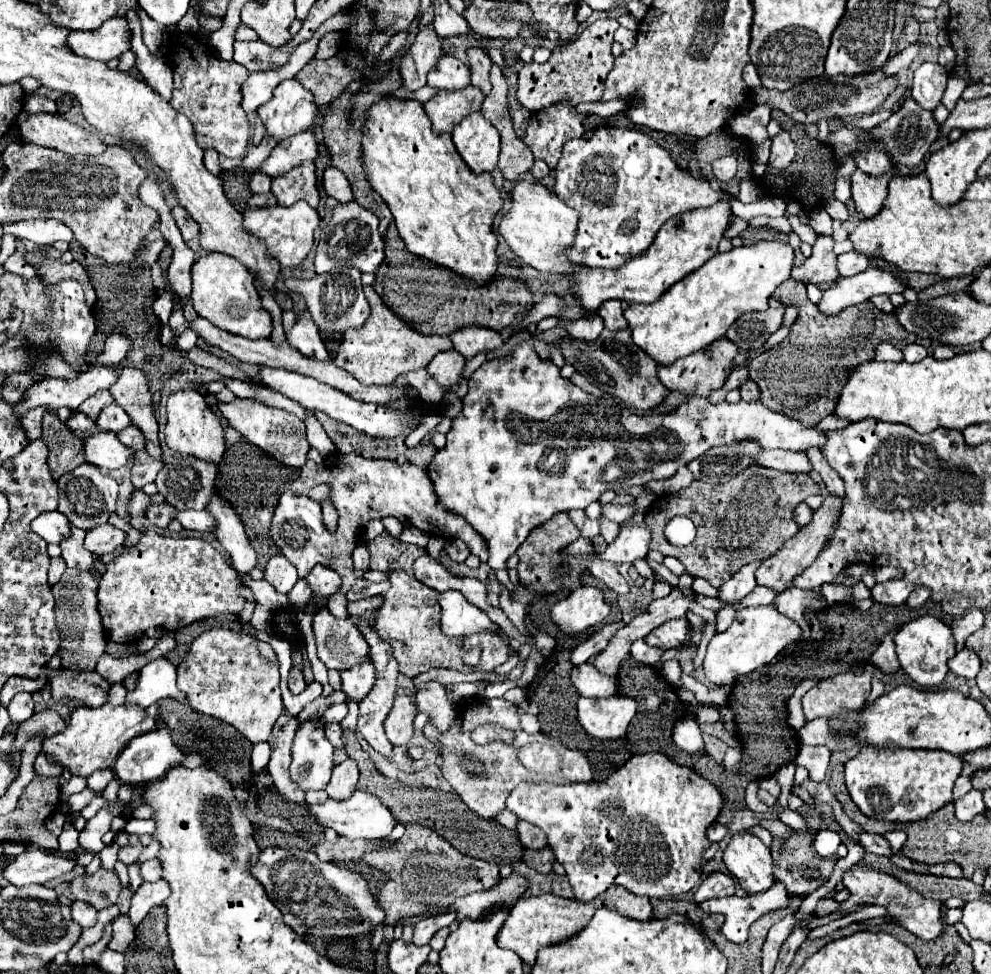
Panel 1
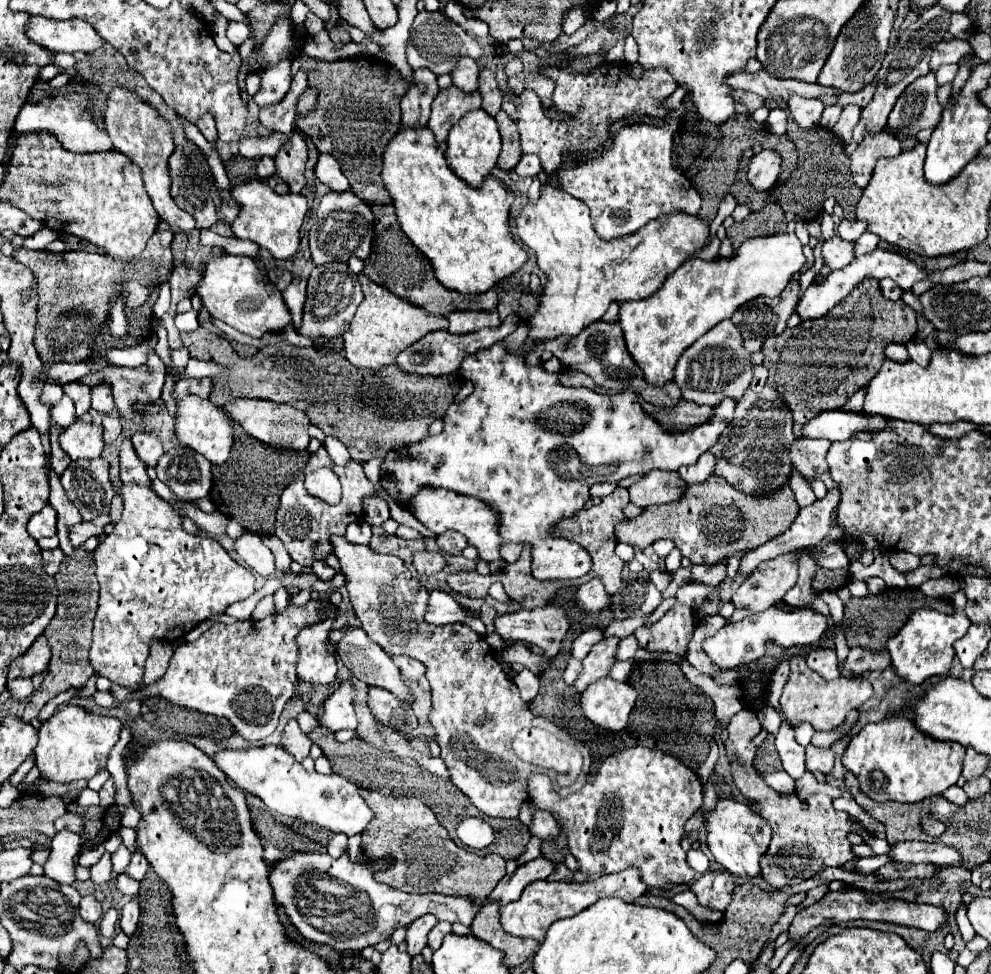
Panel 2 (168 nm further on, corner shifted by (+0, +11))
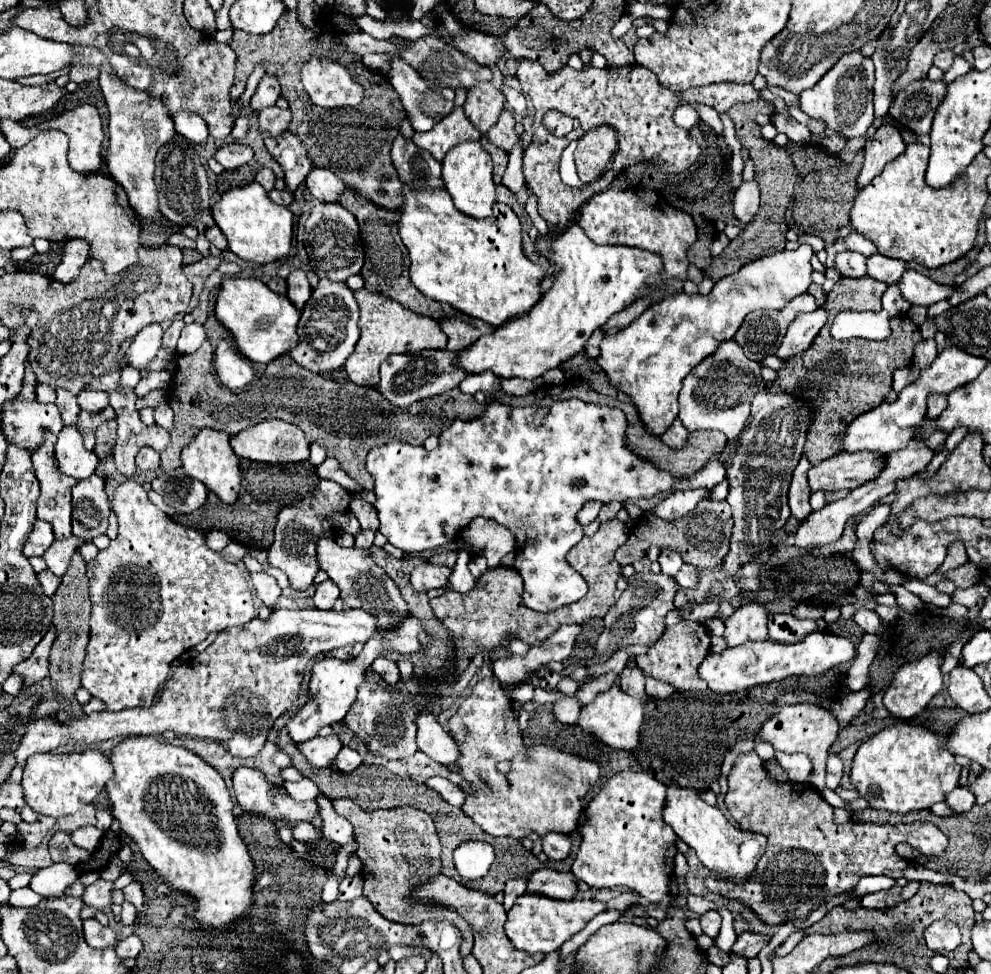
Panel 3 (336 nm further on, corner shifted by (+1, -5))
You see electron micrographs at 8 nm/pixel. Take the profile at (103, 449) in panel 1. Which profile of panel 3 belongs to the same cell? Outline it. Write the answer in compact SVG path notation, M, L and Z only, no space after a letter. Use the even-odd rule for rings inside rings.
M65 426L57 436L55 458L59 470L77 480L89 478L99 464L99 458L93 452L85 450L83 438L75 426Z

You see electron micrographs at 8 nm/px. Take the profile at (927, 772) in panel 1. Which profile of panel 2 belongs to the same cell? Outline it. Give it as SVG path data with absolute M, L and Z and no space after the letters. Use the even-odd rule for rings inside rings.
M888 716L876 724L866 724L852 736L842 764L858 778L866 796L876 802L922 802L934 794L942 794L956 784L962 772L964 748L958 742L942 742L928 738L906 716Z

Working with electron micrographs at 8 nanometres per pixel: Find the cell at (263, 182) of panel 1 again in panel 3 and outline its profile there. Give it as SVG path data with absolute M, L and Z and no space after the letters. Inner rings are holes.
M261 168L259 172L257 172L257 176L255 176L255 180L269 192L269 190L273 190L273 184L275 184L275 174L269 170L269 168Z

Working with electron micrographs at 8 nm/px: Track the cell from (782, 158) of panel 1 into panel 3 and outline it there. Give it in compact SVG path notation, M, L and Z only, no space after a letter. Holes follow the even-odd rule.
M745 180L733 198L733 214L741 222L751 222L759 210L759 184L757 180Z

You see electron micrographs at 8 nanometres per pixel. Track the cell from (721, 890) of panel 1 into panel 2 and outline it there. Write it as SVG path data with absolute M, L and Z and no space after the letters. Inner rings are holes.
M726 870L706 872L690 884L690 890L698 898L698 904L718 912L724 912L728 908L734 888L736 888L736 878Z

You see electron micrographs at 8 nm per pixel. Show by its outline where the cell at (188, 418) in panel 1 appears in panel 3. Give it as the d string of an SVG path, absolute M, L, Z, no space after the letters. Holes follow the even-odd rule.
M203 428L199 430L193 440L181 450L181 460L183 460L183 468L185 472L189 472L189 476L201 480L211 492L215 492L223 502L231 504L237 500L239 494L239 486L241 486L241 476L239 476L239 458L233 452L231 444L229 444L229 434L213 430L213 428Z

